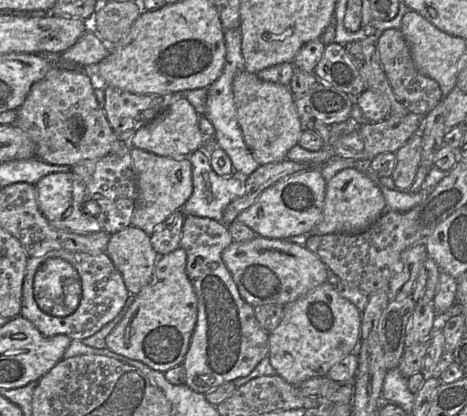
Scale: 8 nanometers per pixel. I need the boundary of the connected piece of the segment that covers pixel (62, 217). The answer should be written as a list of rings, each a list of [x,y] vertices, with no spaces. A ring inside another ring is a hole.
[[[72,171],[52,172],[42,177],[36,184],[37,201],[43,215],[54,227],[78,234],[94,233],[102,230],[95,216],[84,213],[85,187],[82,180]]]

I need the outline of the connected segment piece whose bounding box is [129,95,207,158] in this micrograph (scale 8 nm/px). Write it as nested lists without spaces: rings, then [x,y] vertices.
[[[170,96],[165,111],[137,130],[130,139],[130,146],[159,156],[189,158],[190,154],[203,147],[207,139],[199,128],[201,116],[204,115],[199,115],[184,96]]]

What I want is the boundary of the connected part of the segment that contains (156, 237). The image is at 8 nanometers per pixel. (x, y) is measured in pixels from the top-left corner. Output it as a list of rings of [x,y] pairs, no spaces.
[[[178,209],[160,223],[150,235],[151,244],[159,256],[171,253],[181,247],[184,218],[184,213]]]

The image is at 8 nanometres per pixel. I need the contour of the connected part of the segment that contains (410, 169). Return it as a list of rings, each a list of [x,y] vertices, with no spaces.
[[[420,132],[414,134],[396,151],[396,165],[391,178],[398,190],[407,191],[413,184],[420,166],[421,153],[422,136]]]

